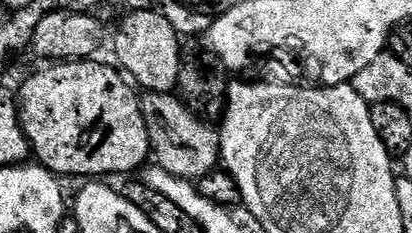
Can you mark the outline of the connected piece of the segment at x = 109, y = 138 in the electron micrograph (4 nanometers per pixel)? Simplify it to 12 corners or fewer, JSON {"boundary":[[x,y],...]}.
{"boundary":[[59,61],[17,91],[56,177],[127,175],[152,158],[136,88]]}

